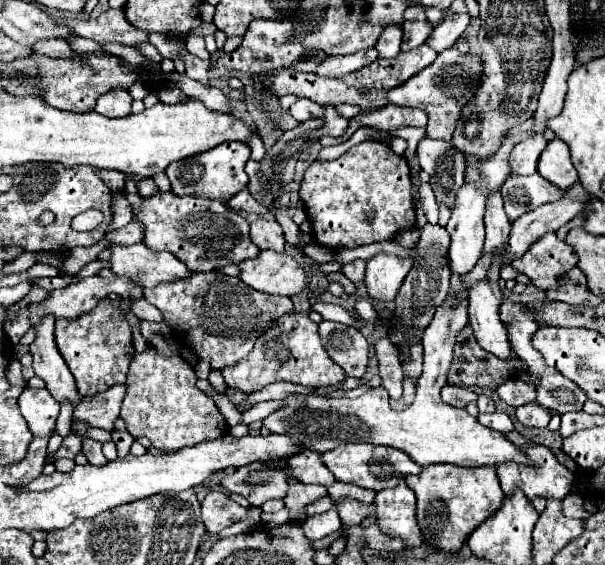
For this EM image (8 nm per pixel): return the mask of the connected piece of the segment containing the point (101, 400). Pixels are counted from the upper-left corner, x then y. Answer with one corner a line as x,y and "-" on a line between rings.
114,385
94,397
84,397
76,409
74,419
86,421
92,427
100,427
106,431
114,429
114,421
120,415
122,399
126,395
126,385

